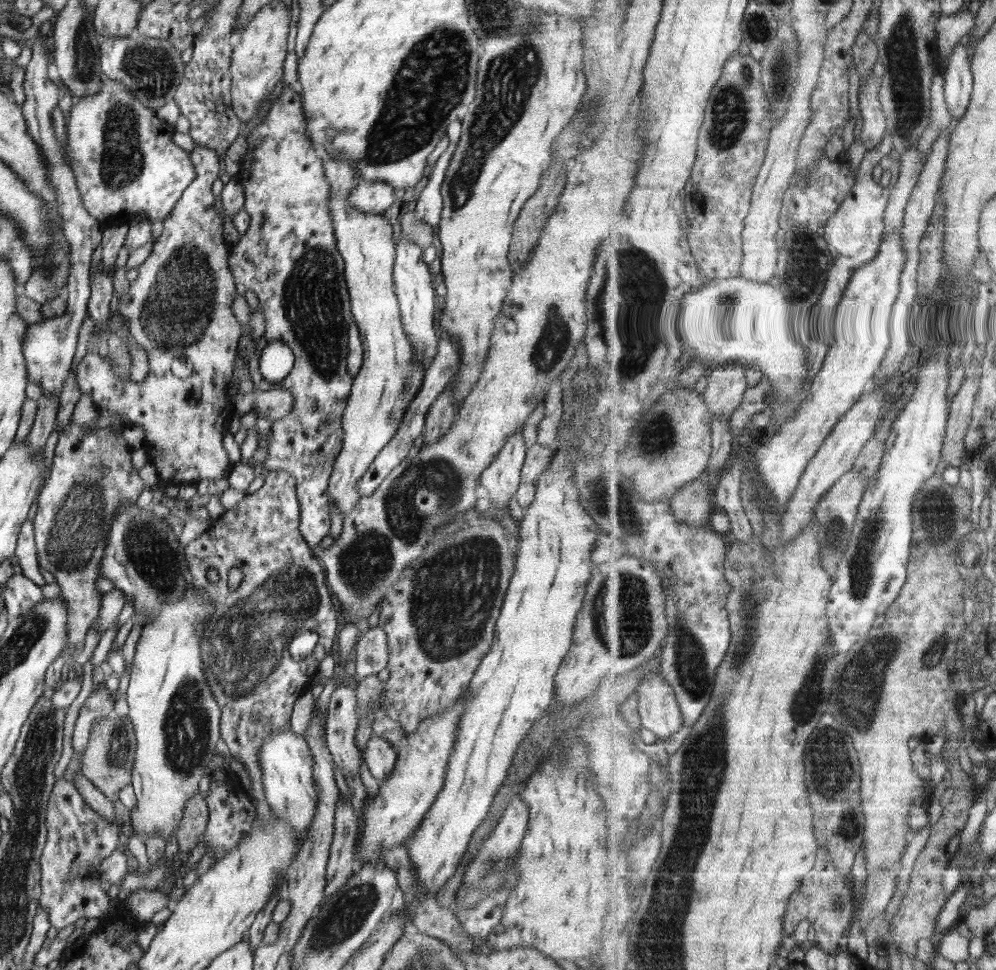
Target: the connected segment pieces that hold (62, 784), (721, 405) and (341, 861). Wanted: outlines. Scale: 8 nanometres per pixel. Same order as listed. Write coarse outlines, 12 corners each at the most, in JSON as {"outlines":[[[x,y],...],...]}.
{"outlines":[[[56,780],[39,907],[50,925],[108,913],[96,871],[119,823]],[[745,364],[710,376],[704,395],[715,417],[731,419],[750,388]],[[348,796],[337,801],[324,899],[357,869],[360,817]]]}

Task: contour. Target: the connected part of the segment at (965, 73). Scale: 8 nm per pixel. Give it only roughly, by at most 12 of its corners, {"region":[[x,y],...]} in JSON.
{"region":[[956,45],[946,67],[947,100],[962,120],[976,86],[970,48]]}

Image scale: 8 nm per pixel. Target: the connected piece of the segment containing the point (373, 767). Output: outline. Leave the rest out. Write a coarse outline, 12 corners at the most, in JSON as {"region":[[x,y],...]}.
{"region":[[382,736],[370,737],[364,761],[381,784],[396,764],[396,750]]}

